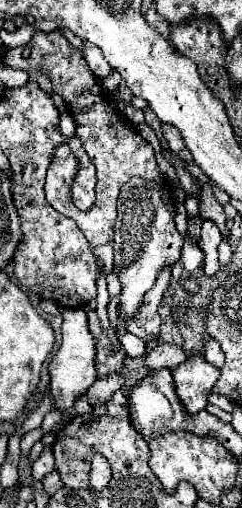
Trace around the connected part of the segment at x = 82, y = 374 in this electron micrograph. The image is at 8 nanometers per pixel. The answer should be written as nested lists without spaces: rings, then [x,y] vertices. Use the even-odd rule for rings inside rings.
[[[83,309],[63,311],[61,333],[63,333],[63,343],[49,365],[49,375],[51,375],[51,393],[55,397],[55,407],[63,413],[63,419],[61,419],[61,425],[63,425],[71,421],[69,411],[75,405],[77,397],[81,397],[95,383],[97,371],[95,371],[95,341],[87,329],[87,315]]]

